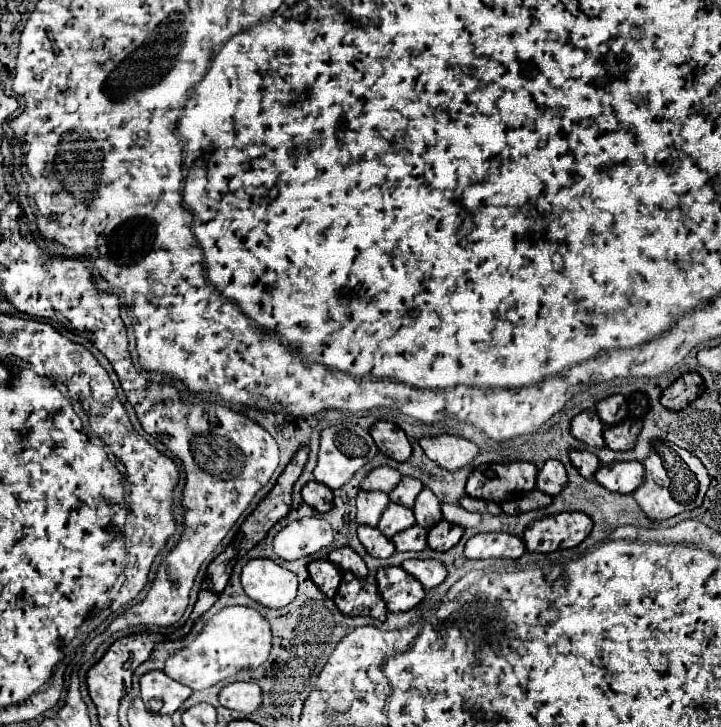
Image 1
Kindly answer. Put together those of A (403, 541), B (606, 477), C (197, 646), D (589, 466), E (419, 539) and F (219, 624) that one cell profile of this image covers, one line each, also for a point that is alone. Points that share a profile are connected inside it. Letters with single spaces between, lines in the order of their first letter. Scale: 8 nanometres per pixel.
A E
B
C F
D

